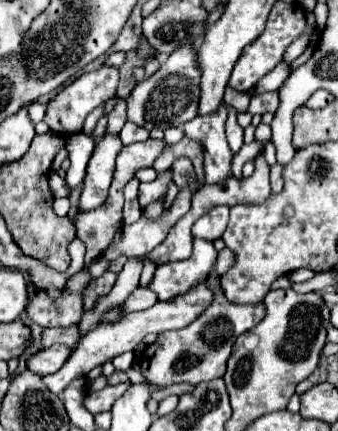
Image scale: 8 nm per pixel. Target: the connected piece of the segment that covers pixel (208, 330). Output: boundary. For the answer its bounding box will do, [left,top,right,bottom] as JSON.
[141,278,265,386]

